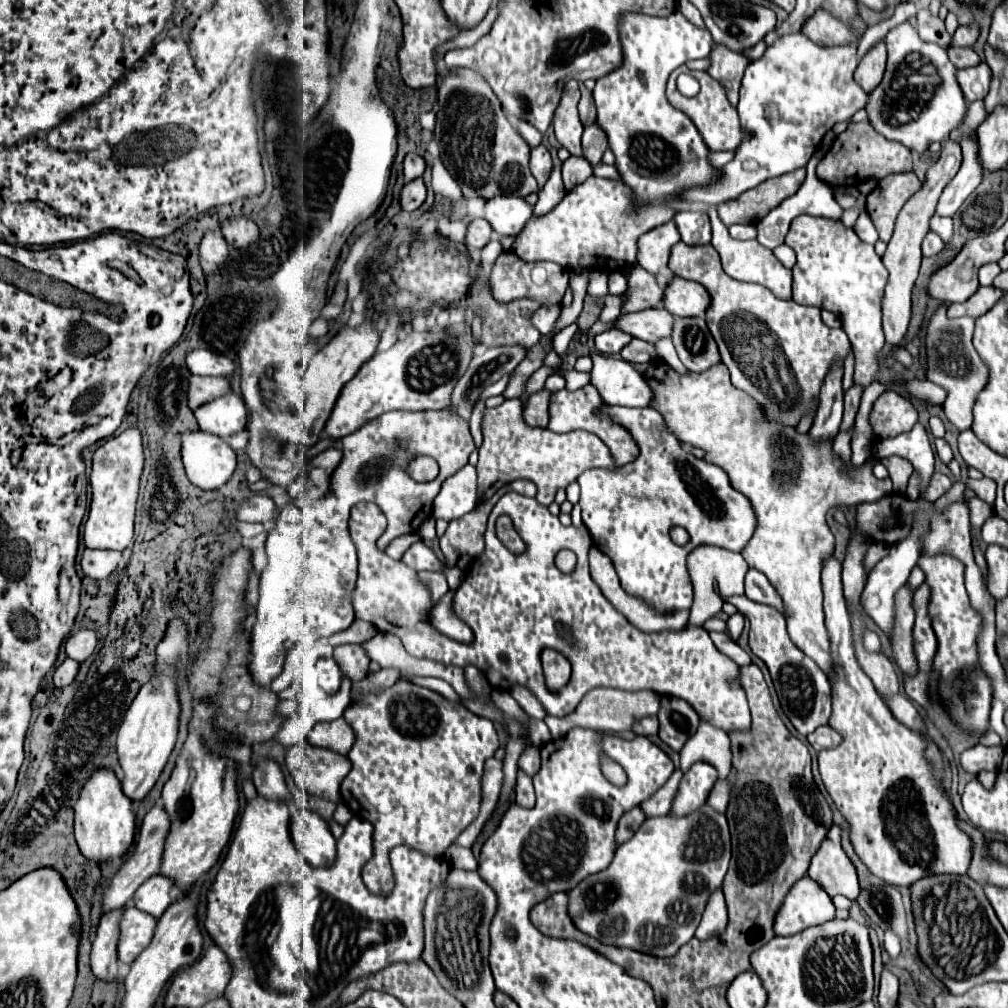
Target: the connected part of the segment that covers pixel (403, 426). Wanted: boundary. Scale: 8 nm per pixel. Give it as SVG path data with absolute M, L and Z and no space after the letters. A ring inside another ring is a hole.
M441 409L441 411L415 411L415 413L403 413L403 411L391 411L391 413L383 413L377 419L365 423L363 427L359 427L355 433L347 435L341 439L341 449L343 449L343 459L339 463L339 467L335 469L335 475L331 477L331 491L329 495L325 495L323 499L317 499L311 505L311 517L315 519L313 523L313 531L311 531L311 543L323 543L323 547L327 547L327 517L329 517L329 555L331 559L335 559L335 563L343 563L343 567L357 567L357 547L351 541L349 535L349 511L355 503L359 501L373 501L377 505L381 505L389 525L387 531L377 540L377 547L384 551L389 541L393 541L395 537L407 535L407 533L417 533L421 523L425 519L431 517L433 511L433 499L437 497L437 493L441 491L443 481L453 475L455 471L459 471L463 465L467 465L471 451L475 449L473 437L469 433L469 425L463 423L457 415L451 415L449 411ZM415 455L429 455L435 461L439 461L439 477L431 483L415 483L411 481L403 467L407 465L407 461L411 461Z

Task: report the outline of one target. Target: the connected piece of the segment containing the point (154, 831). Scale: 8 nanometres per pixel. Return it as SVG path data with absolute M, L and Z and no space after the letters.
M155 805L143 819L143 825L139 829L139 835L137 835L137 841L135 841L135 851L131 851L125 859L125 863L121 865L121 869L115 873L115 877L111 879L111 885L109 889L105 889L105 895L103 895L103 911L109 911L109 909L115 909L115 907L123 907L131 901L133 893L137 891L137 887L149 879L151 875L159 873L159 865L163 861L163 851L165 851L165 841L167 841L167 835L169 835L169 829L171 829L171 819L165 811L163 805Z

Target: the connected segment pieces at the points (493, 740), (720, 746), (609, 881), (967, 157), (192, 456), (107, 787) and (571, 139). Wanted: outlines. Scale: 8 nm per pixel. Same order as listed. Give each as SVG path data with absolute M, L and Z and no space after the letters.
M407 679L397 681L391 689L379 695L355 699L345 709L343 717L353 727L357 741L347 753L351 771L341 783L341 801L355 817L373 823L375 853L371 863L363 867L363 881L373 895L389 895L393 891L393 869L388 859L391 847L407 843L427 855L443 855L455 837L475 821L483 799L483 765L499 749L499 737L491 719L479 717L443 695L413 685Z
M707 719L699 721L697 733L681 749L681 771L689 771L693 763L709 763L717 769L717 781L723 781L731 771L729 737L723 729L709 725Z
M703 803L699 811L683 817L671 813L649 817L627 843L617 847L615 857L605 871L583 879L579 887L569 891L569 915L579 929L603 943L629 947L655 957L673 957L681 945L691 941L709 901L709 891L717 891L723 885L729 859L731 837L727 819L709 803Z
M973 133L963 135L961 149L963 149L963 165L961 165L959 173L943 189L937 209L935 209L935 213L943 215L943 217L953 217L959 211L959 207L963 205L963 201L977 189L977 185L981 183L981 177L983 177Z
M203 431L183 435L181 457L189 481L205 491L223 487L237 469L235 451L223 439Z
M103 769L85 783L79 801L75 803L75 837L81 853L95 863L123 857L131 849L135 841L133 801L123 793L115 773Z
M567 81L559 99L559 105L553 115L553 127L555 127L555 137L557 141L577 157L583 157L583 147L581 147L581 133L583 125L579 119L577 103L581 99L581 91L577 81Z

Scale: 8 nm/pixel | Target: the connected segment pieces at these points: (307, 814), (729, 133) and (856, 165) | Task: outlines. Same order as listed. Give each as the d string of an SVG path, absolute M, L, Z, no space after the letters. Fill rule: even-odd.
M299 811L291 819L291 837L299 853L313 867L329 867L335 863L337 841L329 825L313 811Z
M685 65L675 69L671 73L671 77L669 77L669 83L667 83L667 99L669 99L669 103L673 103L673 107L677 107L685 115L689 115L693 123L697 123L697 129L699 129L699 133L703 133L703 141L707 143L707 147L711 151L733 151L749 137L747 131L741 127L741 121L739 121L739 115L737 115L737 107L733 107L729 103L725 89L707 71L691 71ZM681 73L689 73L701 83L701 91L695 97L685 97L685 95L679 93L675 81L677 81L677 77Z
M865 119L859 123L849 123L849 127L835 137L831 149L827 155L821 159L817 165L817 177L831 187L841 187L841 185L859 185L861 181L867 179L883 179L893 173L909 173L913 171L913 153L897 143L885 139L875 127Z

